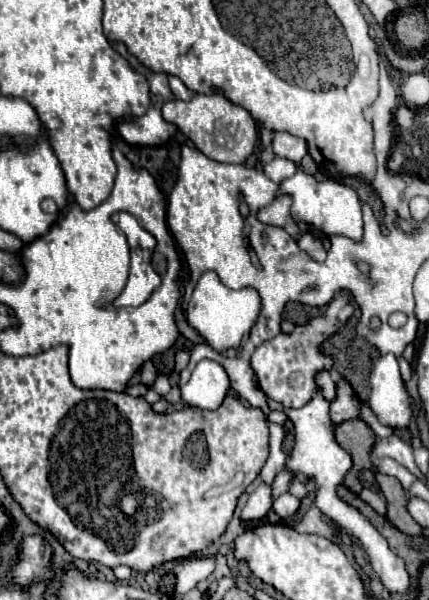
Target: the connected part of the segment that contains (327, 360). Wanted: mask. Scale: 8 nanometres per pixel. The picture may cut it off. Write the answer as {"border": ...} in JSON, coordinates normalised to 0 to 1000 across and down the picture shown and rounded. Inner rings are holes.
{"border":[[[783,493],[765,507],[765,517],[751,527],[727,530],[709,543],[690,543],[681,557],[653,553],[648,560],[620,567],[606,580],[597,580],[597,587],[587,590],[587,613],[620,660],[653,670],[662,680],[699,680],[718,673],[732,663],[732,657],[741,657],[741,640],[732,640],[732,620],[741,620],[741,613],[774,617],[774,607],[779,607],[779,597],[751,587],[751,573],[769,560],[788,557],[793,547],[807,543],[821,520],[825,520],[825,510],[811,503],[811,497]]]}

